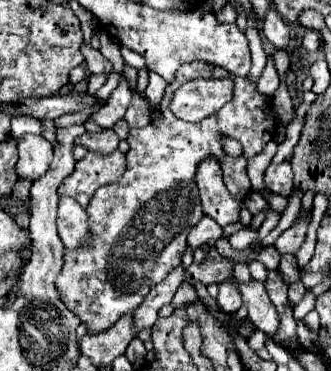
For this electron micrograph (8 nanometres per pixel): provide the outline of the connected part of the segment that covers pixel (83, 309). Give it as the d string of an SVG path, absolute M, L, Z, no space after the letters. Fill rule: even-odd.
M202 61L184 65L176 73L176 79L166 87L160 103L162 119L144 129L130 129L126 173L118 183L100 187L86 207L94 245L78 251L66 249L64 269L56 281L56 287L60 289L62 301L68 305L68 309L72 309L88 325L88 331L104 331L112 327L124 313L130 313L134 307L138 307L138 303L142 303L152 285L160 283L174 267L182 263L182 255L188 247L186 237L194 223L202 219L202 205L194 183L194 173L196 165L206 155L216 155L220 159L224 184L236 201L244 201L246 193L250 193L252 187L246 165L274 137L272 103L256 91L256 85L244 77L232 77L234 97L218 113L198 123L180 121L170 111L174 91L182 83L188 83L188 79L220 79L228 75L230 73L226 69ZM222 133L242 143L244 153L240 157L230 157L224 153L218 139Z

